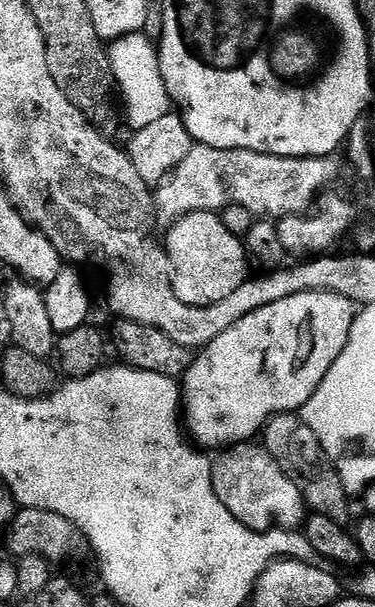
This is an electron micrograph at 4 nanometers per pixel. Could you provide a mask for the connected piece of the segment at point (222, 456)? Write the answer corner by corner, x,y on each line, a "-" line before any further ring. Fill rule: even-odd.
258,441
242,442
240,446
229,446
214,459
211,467
211,479
213,480
213,492
217,492
217,500
233,512
237,520
241,520
244,531
256,530
265,533
267,530
285,529
296,530
304,525
305,507
301,492
297,492
297,484
277,468
277,460
269,456
269,452

